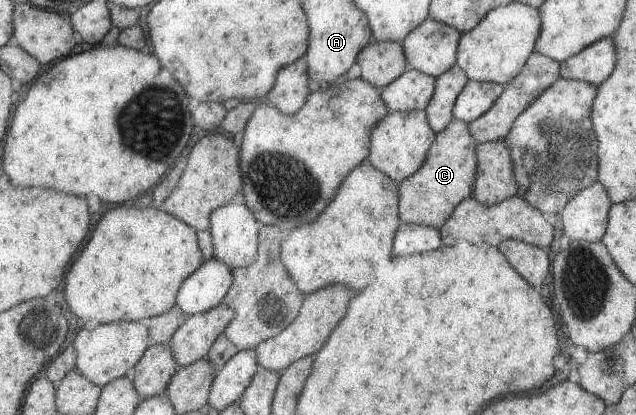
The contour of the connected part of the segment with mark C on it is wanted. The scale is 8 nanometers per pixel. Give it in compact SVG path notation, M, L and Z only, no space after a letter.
M453 119L442 132L435 133L435 141L419 171L399 182L399 217L402 223L418 224L437 230L447 223L456 205L463 199L470 198L473 192L476 179L475 145L467 124L460 120Z

